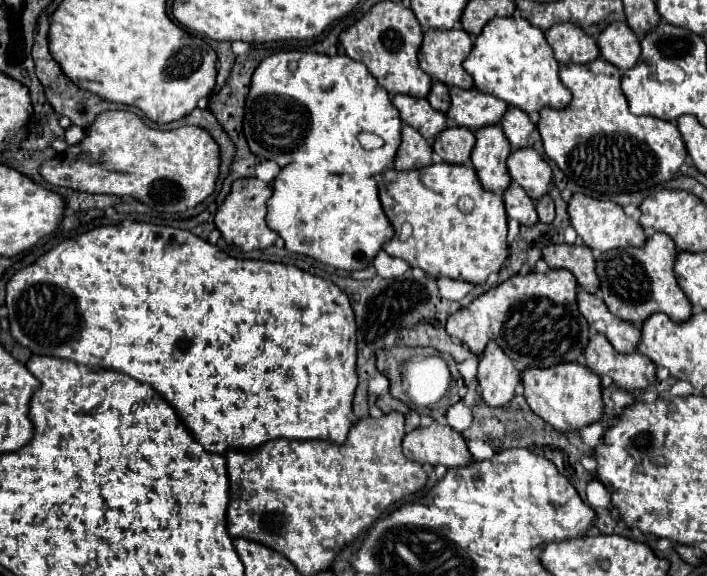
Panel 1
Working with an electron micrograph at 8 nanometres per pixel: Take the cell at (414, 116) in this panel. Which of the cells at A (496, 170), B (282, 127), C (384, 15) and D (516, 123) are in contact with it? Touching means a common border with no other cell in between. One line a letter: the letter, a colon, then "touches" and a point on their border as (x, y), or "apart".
A: apart
B: touches (397, 110)
C: touches (408, 95)
D: apart

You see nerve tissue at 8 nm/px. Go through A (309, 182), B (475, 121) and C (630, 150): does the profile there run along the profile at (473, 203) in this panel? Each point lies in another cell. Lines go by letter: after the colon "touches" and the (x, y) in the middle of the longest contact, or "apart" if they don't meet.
A: touches (385, 215)
B: apart
C: apart

